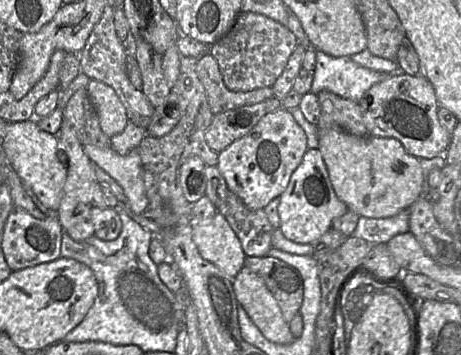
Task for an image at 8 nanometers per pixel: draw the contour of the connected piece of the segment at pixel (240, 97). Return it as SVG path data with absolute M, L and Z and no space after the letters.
M209 53L198 60L195 71L205 89L209 107L214 115L274 97L272 87L257 88L248 92L229 90L223 82L216 59Z

